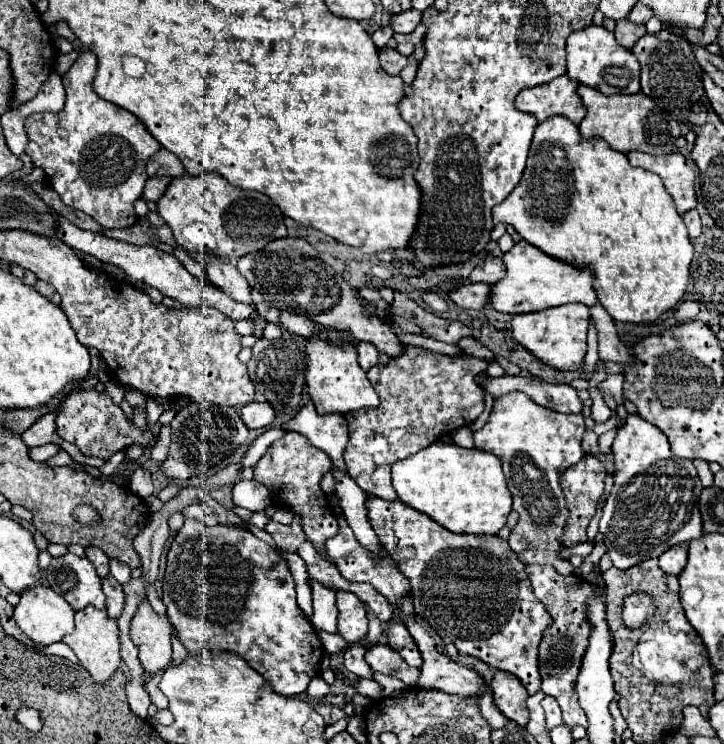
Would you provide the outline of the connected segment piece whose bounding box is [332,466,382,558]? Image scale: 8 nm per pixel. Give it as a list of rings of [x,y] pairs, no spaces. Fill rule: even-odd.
[[[332,466],[332,474],[336,478],[336,496],[340,500],[340,508],[344,512],[344,518],[348,522],[348,526],[354,530],[356,540],[370,552],[374,552],[374,556],[382,556],[382,546],[376,540],[376,534],[372,532],[372,526],[368,524],[368,516],[366,516],[366,494],[364,490],[340,468]]]

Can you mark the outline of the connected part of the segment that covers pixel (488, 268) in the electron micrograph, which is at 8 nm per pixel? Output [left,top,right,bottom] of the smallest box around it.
[470,256,506,284]

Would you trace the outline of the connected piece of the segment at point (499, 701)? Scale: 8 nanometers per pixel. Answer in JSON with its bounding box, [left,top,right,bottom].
[490,670,528,726]

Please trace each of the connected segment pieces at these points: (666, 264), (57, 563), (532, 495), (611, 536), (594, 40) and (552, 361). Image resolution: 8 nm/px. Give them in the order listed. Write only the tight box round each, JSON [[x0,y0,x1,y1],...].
[[494,118,694,324],[44,552,104,610],[474,392,584,574],[600,414,704,570],[566,26,640,94],[512,304,588,372]]

